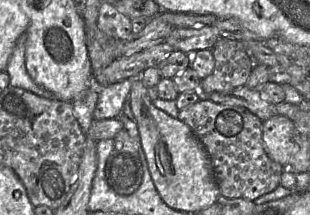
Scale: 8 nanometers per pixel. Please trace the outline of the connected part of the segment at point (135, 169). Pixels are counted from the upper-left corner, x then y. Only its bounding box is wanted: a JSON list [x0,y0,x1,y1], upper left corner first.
[105,128,143,195]

